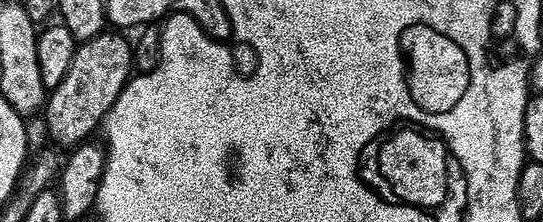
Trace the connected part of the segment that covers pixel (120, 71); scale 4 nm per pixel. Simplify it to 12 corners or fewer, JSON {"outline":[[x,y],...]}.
{"outline":[[117,31],[76,46],[43,109],[55,144],[84,146],[134,72]]}

